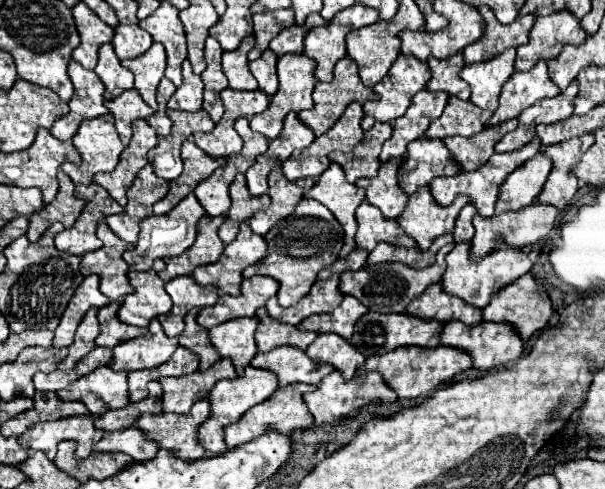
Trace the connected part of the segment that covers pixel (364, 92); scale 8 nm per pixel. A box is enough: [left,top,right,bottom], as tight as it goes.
[299,56,377,134]

